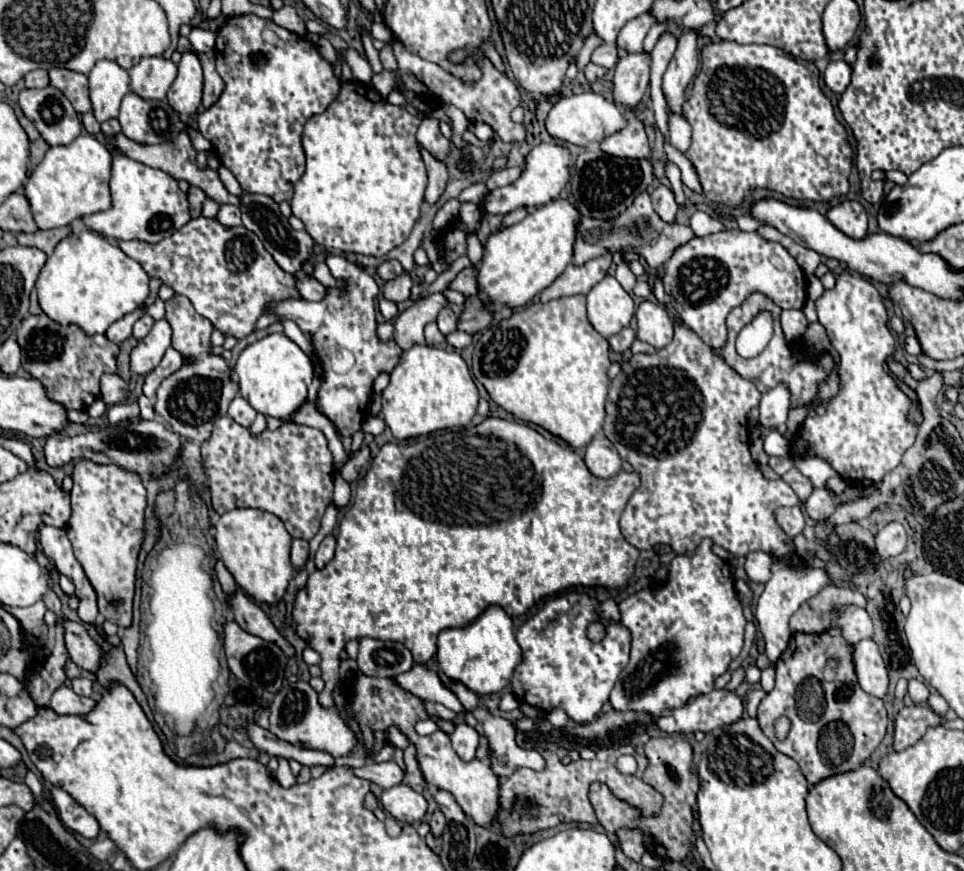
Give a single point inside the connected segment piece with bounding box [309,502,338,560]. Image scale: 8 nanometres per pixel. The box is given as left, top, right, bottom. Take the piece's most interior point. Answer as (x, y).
(329, 520)

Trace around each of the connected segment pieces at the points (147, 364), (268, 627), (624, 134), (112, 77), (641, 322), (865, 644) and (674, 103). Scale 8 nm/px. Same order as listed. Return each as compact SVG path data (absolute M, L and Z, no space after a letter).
M159 319L153 323L149 335L141 339L139 345L131 351L131 371L139 375L147 375L149 371L153 371L161 363L169 345L171 345L171 327L167 319Z
M237 591L233 601L231 601L231 609L235 613L235 621L241 625L241 629L249 631L255 637L261 637L269 643L275 643L277 647L281 647L281 651L291 659L295 657L295 649L291 647L291 643L273 627L273 623L269 621L269 617L253 603L249 601L243 591Z
M629 117L627 125L603 139L601 149L615 157L637 157L651 159L651 147L645 133L645 123L639 117Z
M97 61L89 77L91 109L99 123L115 119L121 99L129 93L129 75L115 61Z
M643 301L637 307L637 339L653 345L655 349L667 347L673 339L673 323L663 307Z
M861 639L851 645L851 653L861 689L873 697L883 699L887 695L889 679L877 643L873 639Z
M683 31L677 51L663 75L663 93L667 99L667 113L683 115L681 107L685 103L685 89L697 71L697 35L693 31Z

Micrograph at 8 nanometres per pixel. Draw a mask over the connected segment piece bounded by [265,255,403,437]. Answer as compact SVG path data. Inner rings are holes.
M327 255L325 265L329 267L335 279L345 281L345 289L327 287L327 293L321 301L305 301L305 299L283 299L277 303L269 303L265 313L277 315L281 321L293 319L305 335L311 335L313 347L323 363L323 383L317 393L319 411L337 427L341 437L353 437L353 433L361 427L363 411L369 411L369 401L373 395L373 383L379 373L391 373L401 359L401 349L395 341L383 343L377 337L377 321L375 321L375 297L379 287L371 275L365 273L363 267L349 261L343 255ZM335 349L349 349L355 355L355 367L339 375L331 369L329 355Z

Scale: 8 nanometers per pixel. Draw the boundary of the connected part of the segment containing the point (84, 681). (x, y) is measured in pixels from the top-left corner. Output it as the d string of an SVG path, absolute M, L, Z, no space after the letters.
M87 677L73 679L73 691L75 691L77 695L91 697L91 695L93 695L93 683L91 683L91 679L87 679Z

